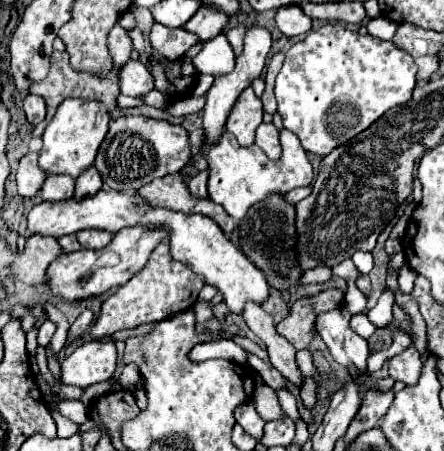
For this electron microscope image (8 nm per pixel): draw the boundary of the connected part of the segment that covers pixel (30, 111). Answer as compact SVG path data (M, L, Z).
M26 95L24 99L24 113L30 125L38 125L46 117L46 105L44 99L38 95Z

